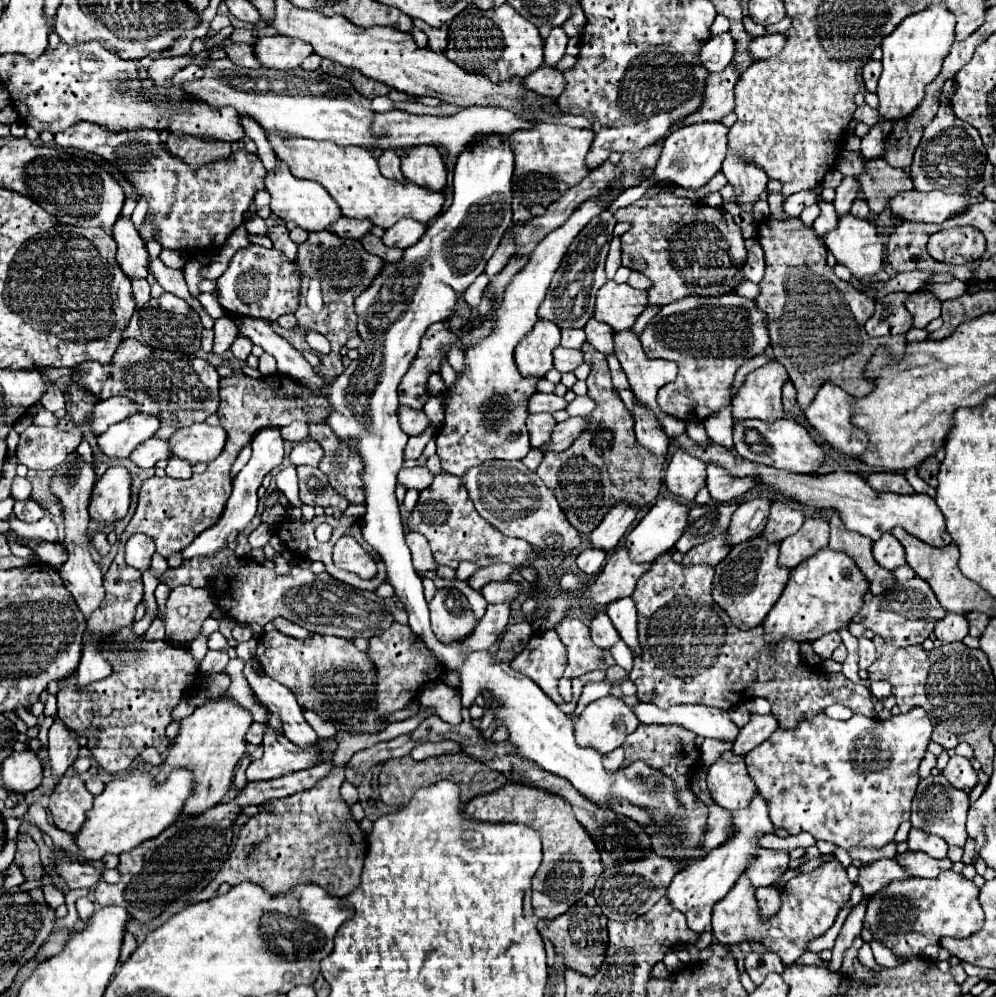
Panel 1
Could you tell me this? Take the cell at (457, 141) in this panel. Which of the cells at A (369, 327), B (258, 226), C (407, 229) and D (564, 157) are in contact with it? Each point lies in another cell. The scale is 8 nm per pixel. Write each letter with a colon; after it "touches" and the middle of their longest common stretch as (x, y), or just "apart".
A: touches (468, 147)
B: apart
C: apart
D: touches (524, 129)

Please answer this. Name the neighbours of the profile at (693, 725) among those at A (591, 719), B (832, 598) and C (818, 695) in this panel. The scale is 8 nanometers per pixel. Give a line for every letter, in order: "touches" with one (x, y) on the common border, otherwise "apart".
A: touches (636, 716)
B: apart
C: touches (684, 703)

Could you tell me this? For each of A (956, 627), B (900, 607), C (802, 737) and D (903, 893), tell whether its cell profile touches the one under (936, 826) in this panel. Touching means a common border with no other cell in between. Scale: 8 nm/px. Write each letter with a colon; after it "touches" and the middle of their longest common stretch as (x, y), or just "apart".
A: apart
B: apart
C: touches (912, 798)
D: apart

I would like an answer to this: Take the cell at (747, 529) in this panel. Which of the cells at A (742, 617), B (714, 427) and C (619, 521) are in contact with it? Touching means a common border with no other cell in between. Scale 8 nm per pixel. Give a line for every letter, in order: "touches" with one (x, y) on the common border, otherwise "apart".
A: touches (747, 539)
B: apart
C: apart

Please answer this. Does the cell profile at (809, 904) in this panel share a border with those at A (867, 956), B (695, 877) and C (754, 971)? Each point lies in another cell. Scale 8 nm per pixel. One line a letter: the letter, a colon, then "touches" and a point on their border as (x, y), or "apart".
A: apart
B: touches (721, 899)
C: touches (779, 957)

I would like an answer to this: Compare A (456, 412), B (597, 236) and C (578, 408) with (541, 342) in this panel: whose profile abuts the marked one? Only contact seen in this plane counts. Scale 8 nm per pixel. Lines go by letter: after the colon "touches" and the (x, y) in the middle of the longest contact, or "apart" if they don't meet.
A: touches (515, 349)
B: touches (551, 322)
C: apart

